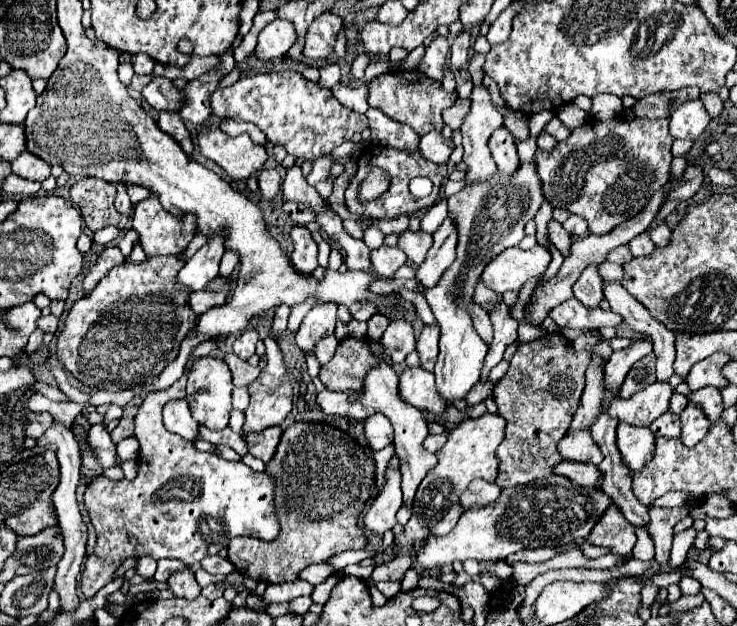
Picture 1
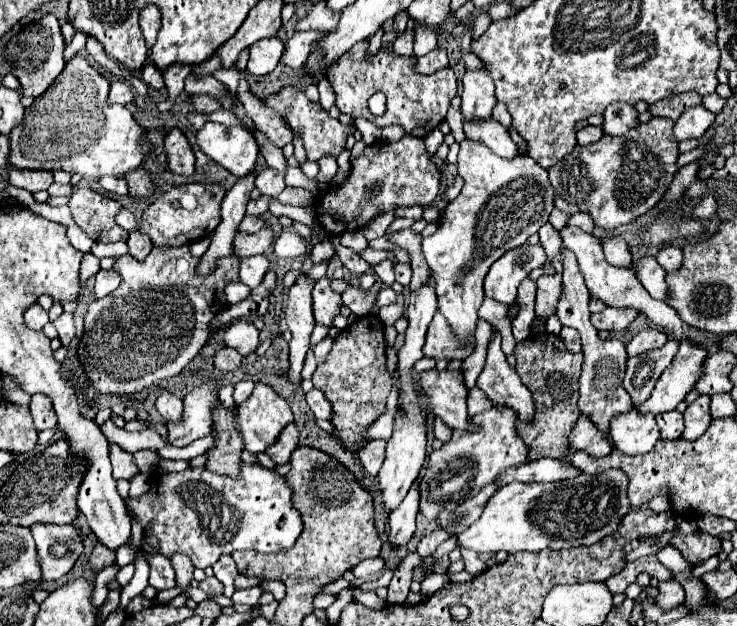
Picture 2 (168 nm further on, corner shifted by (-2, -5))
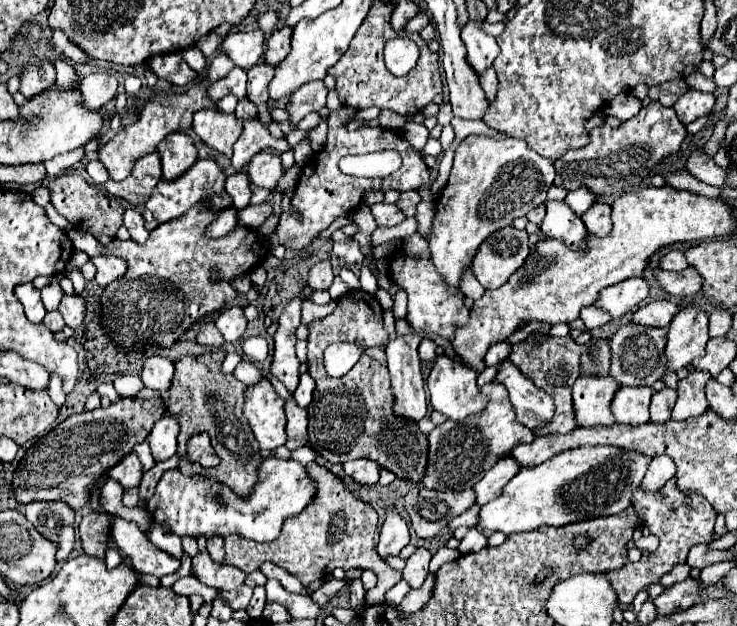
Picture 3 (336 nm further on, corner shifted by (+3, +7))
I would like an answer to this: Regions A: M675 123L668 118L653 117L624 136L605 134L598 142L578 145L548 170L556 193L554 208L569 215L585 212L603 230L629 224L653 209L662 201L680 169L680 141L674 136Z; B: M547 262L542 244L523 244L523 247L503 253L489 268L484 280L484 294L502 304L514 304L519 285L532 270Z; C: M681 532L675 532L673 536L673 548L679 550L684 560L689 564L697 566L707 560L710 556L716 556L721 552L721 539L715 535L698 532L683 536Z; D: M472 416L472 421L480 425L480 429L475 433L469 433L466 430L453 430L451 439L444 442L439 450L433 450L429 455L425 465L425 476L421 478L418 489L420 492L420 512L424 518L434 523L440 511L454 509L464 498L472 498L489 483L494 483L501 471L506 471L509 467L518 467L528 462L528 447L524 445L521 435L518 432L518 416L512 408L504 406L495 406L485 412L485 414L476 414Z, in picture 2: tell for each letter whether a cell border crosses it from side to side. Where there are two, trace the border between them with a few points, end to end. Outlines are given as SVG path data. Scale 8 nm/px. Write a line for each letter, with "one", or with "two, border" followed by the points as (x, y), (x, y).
A: one
B: one
C: one
D: one

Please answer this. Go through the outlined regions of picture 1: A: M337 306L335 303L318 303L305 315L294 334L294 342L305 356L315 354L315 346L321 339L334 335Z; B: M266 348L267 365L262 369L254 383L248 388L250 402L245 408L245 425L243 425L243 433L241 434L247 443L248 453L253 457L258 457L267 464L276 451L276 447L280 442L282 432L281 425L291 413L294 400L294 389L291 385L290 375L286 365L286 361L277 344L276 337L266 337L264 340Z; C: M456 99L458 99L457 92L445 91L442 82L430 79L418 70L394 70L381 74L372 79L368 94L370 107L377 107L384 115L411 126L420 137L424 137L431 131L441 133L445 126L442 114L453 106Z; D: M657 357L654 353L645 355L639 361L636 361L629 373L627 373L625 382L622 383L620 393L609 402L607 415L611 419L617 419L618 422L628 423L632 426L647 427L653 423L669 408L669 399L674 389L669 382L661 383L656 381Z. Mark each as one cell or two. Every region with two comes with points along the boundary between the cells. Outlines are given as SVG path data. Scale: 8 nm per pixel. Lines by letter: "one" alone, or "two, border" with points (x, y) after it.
A: one
B: two, border (278, 426), (267, 426), (258, 432), (250, 431), (243, 437)
C: one
D: two, border (656, 381), (653, 381), (628, 398), (617, 396)

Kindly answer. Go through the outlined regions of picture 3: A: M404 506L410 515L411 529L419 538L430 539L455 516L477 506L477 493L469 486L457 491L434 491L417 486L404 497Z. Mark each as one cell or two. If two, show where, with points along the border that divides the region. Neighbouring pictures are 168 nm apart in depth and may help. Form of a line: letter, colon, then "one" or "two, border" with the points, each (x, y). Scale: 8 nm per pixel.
A: one

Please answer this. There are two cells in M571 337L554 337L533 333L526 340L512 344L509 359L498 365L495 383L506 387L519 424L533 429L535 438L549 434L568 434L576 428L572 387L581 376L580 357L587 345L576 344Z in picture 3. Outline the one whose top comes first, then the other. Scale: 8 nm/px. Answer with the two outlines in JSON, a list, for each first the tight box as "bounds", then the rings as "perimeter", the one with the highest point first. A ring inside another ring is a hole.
[{"bounds":[510,333,587,438],"perimeter":[[[533,333],[526,340],[512,344],[510,359],[537,388],[547,392],[554,401],[554,415],[550,422],[541,428],[533,429],[535,438],[549,434],[568,434],[576,428],[574,407],[572,403],[572,387],[574,381],[581,376],[579,370],[580,357],[587,345],[576,344],[571,337],[554,337],[550,334]]]},{"bounds":[494,358,555,429],"perimeter":[[[510,358],[497,365],[494,381],[506,387],[517,422],[530,429],[541,428],[549,423],[555,409],[552,397],[537,388]]]}]

